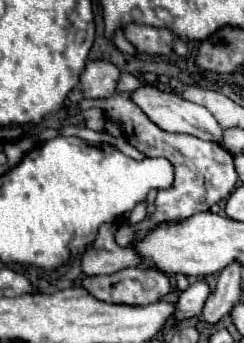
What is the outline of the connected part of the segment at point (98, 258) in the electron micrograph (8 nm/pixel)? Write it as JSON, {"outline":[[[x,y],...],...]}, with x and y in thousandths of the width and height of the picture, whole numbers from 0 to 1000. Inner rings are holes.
{"outline":[[[430,653],[406,665],[398,700],[340,735],[332,746],[332,776],[357,805],[398,805],[398,799],[471,799],[504,781],[529,776],[570,776],[594,758],[545,717],[529,723],[488,723],[471,706],[471,659]]]}

